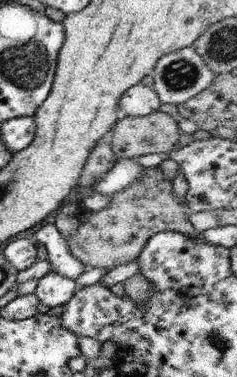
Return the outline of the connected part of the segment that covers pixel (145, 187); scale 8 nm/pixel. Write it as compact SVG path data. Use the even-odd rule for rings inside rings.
M160 166L142 167L142 176L132 182L130 186L126 186L122 192L116 192L112 196L108 196L109 203L103 209L90 212L85 222L81 222L75 231L75 234L63 238L70 248L70 254L86 268L103 268L108 270L121 264L128 264L134 261L139 252L144 248L144 244L157 232L180 232L186 236L192 236L194 240L198 240L200 235L194 230L190 224L188 216L185 212L186 207L180 203L180 200L174 196L172 192L172 183L163 177Z

